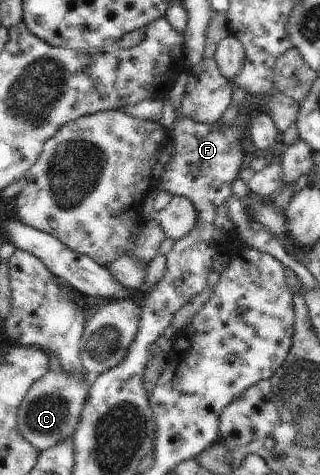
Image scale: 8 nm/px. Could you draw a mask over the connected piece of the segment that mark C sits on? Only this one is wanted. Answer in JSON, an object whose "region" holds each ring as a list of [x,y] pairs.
{"region":[[[63,368],[49,370],[29,388],[21,402],[18,409],[18,430],[21,435],[40,452],[53,448],[61,440],[73,438],[89,398],[92,382],[93,376],[85,371],[81,374],[66,374]]]}

